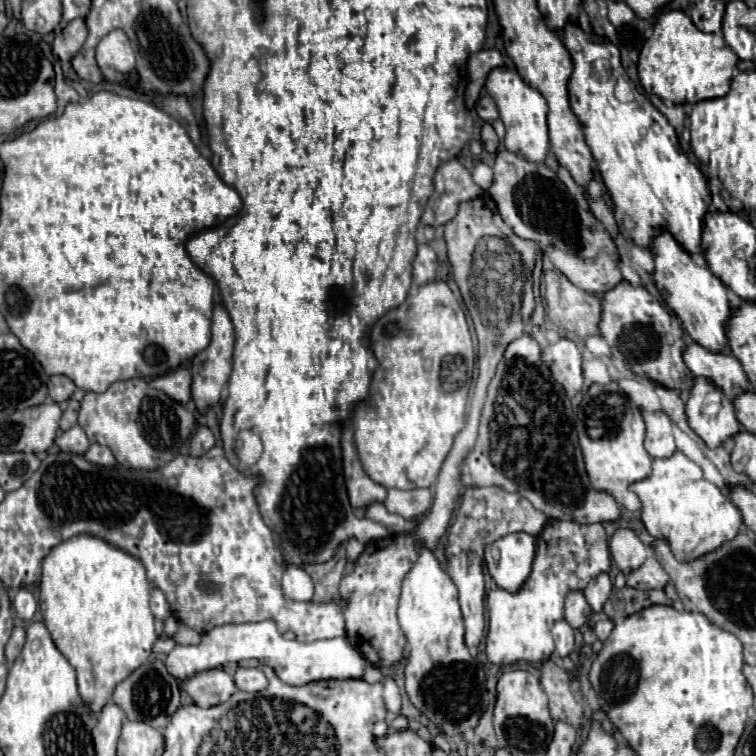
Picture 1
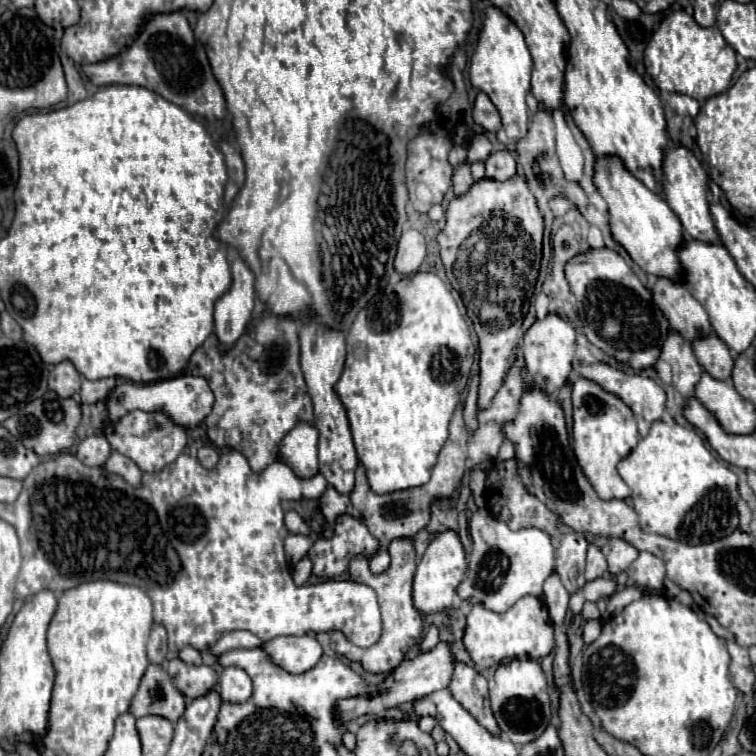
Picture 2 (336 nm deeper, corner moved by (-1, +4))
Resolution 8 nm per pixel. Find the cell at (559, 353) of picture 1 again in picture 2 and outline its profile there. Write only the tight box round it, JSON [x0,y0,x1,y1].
[523,314,575,392]

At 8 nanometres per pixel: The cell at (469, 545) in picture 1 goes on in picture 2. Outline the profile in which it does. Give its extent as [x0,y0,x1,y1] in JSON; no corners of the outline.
[339,642,453,722]

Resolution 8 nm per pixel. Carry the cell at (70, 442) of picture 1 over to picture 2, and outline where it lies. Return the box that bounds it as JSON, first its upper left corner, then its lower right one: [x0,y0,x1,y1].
[77,436,111,466]

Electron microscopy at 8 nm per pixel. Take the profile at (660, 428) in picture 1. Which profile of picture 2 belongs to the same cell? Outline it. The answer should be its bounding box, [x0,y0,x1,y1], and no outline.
[573,362,665,436]

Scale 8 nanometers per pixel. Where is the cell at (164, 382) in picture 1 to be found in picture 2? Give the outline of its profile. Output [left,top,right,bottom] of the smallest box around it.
[105,374,215,428]

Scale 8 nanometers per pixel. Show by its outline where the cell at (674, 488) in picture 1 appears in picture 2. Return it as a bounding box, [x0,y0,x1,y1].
[617,420,737,544]

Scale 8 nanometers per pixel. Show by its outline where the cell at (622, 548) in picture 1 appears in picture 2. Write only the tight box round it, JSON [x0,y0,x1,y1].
[601,538,639,576]

